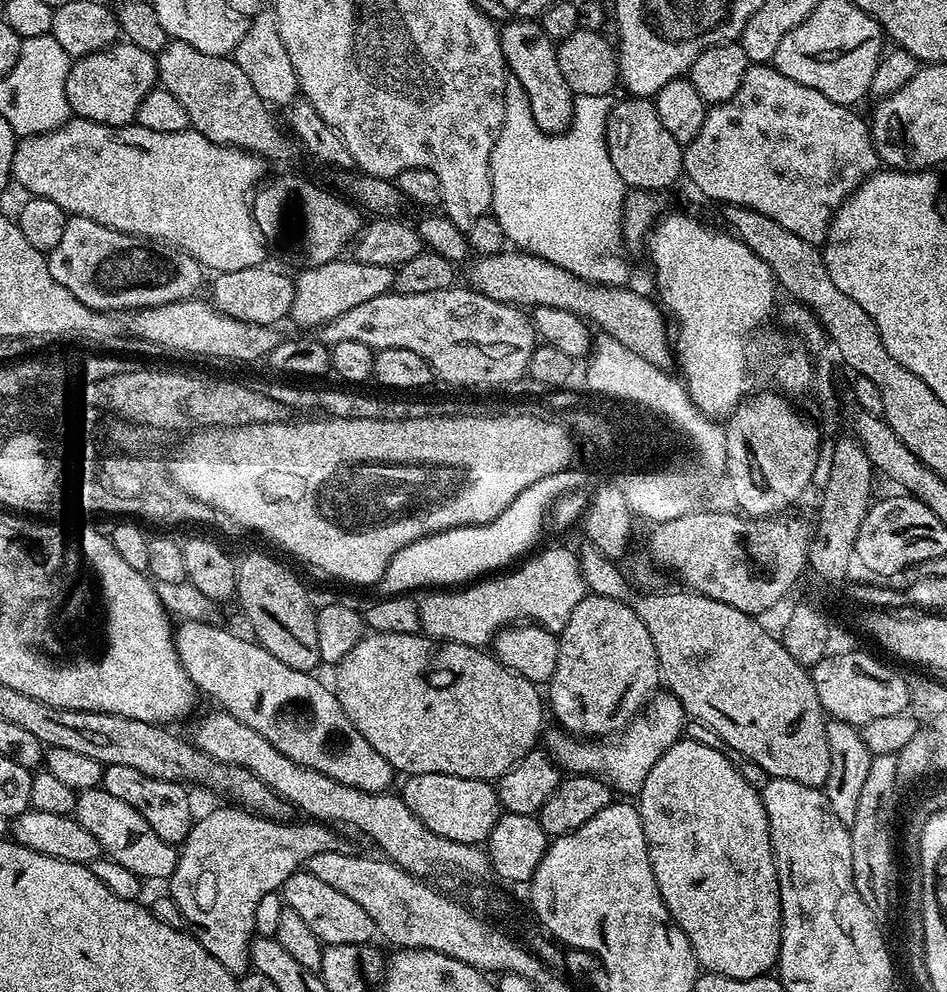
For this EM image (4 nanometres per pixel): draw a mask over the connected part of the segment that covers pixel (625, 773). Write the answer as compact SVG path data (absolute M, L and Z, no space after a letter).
M657 694L648 701L643 712L624 729L612 738L604 738L599 742L589 742L577 738L563 730L549 731L546 751L561 769L568 774L603 777L617 793L625 792L625 797L635 797L646 782L646 774L662 758L662 754L670 746L674 746L686 732L686 713L678 698L671 694Z

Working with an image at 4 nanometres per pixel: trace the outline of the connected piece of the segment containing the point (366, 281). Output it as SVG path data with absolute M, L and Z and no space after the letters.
M339 258L328 261L324 265L305 267L304 273L295 277L294 302L290 313L300 328L318 330L329 324L338 314L346 314L346 310L354 310L354 306L362 306L362 302L370 302L370 298L387 296L394 288L393 269L386 266L370 266L366 262L358 262L355 258Z

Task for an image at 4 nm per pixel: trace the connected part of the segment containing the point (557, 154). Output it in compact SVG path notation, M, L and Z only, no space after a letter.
M508 79L504 91L504 121L500 127L500 133L496 136L496 145L492 151L492 207L491 215L502 226L507 243L515 246L521 252L529 252L538 258L546 258L546 262L554 262L554 266L562 266L562 270L570 270L578 278L590 281L591 284L607 284L610 288L619 288L627 285L628 264L624 261L624 198L626 185L622 178L618 178L618 170L614 170L614 162L610 162L610 154L606 146L606 122L612 109L613 101L608 96L576 96L572 101L572 126L567 132L561 132L558 136L549 136L534 122L530 114L530 102L526 98L526 90L517 80Z

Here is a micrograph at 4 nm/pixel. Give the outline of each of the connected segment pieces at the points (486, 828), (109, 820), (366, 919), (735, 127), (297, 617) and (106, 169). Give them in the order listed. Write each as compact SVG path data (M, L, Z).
M418 774L403 781L402 795L406 806L434 834L459 844L480 846L500 821L502 809L495 787L487 780L458 778L446 774Z
M103 786L79 793L74 815L78 823L86 826L86 830L90 830L94 838L98 838L98 846L107 859L126 866L126 870L139 876L141 881L164 882L174 874L177 845L168 844L162 838L158 838L158 834L150 830L150 822L146 822L146 818L142 818L142 814L138 814L134 806L126 806L122 798L114 798L114 794L107 792Z
M301 870L295 872L290 878L286 878L282 889L284 903L287 907L298 912L299 917L310 926L310 930L320 940L321 944L367 944L376 932L374 922L358 902L346 898L346 894L334 890L326 883L320 882L318 878L311 876L308 872Z
M749 63L746 74L742 78L742 84L738 90L734 90L734 96L722 102L714 104L708 108L706 118L702 122L702 130L698 130L698 138L690 142L683 149L684 167L683 175L688 176L688 180L704 196L709 196L712 200L717 200L720 206L726 204L737 204L746 206L750 210L758 210L758 214L766 214L766 218L774 218L781 226L786 226L793 234L798 234L798 238L806 238L806 242L820 246L825 243L828 235L828 226L832 222L832 217L840 209L840 205L847 200L854 189L860 185L867 176L872 175L878 168L878 157L876 148L872 144L872 134L870 124L867 119L864 120L847 104L839 104L826 94L818 94L818 90L810 90L810 86L802 86L802 82L794 82L794 78L786 78L777 68L772 67L771 63L753 64Z
M252 552L244 561L236 565L235 599L240 599L240 608L252 627L251 635L260 644L294 670L315 673L322 661L318 654L317 609L312 608L312 600L300 580L284 564L279 564L272 556Z
M69 118L62 127L55 128L52 132L43 132L41 136L25 136L17 143L12 163L12 180L20 183L32 196L50 198L50 202L62 206L62 210L69 216L90 218L90 222L98 222L107 228L125 232L128 236L144 236L147 240L158 240L171 244L173 248L190 254L190 258L200 263L201 269L208 271L209 268L212 274L219 274L246 270L265 263L263 244L266 243L266 240L256 223L255 216L252 215L254 193L261 181L265 179L264 164L266 165L265 157L257 156L254 152L243 152L241 148L228 148L225 144L210 142L201 132L191 127L186 130L178 130L178 134L162 134L159 130L146 130L141 124L135 122L124 124L121 128L112 128L108 124L99 124L93 120Z

